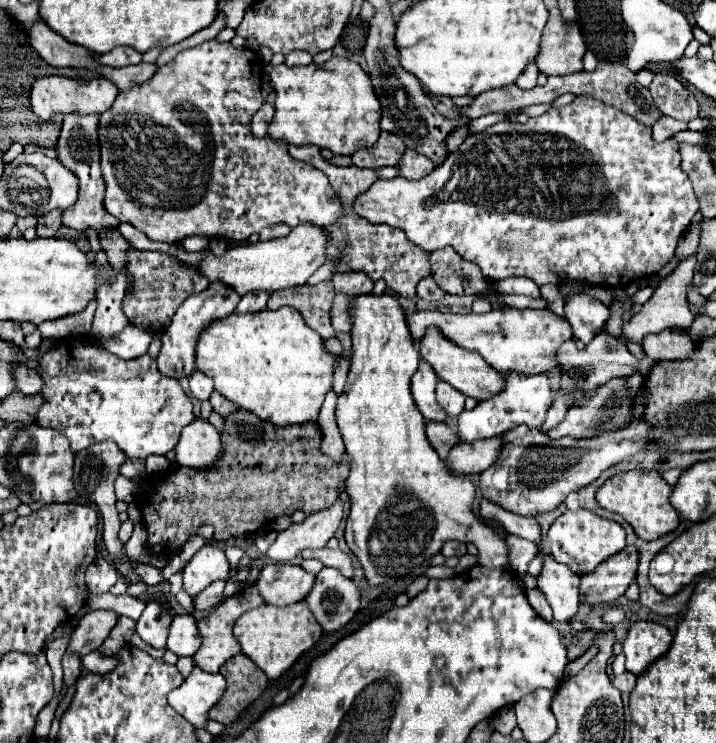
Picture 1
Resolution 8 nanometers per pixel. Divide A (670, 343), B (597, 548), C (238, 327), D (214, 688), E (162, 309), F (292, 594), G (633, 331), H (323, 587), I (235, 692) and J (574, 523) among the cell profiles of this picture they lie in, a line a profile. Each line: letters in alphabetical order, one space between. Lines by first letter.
A
B J
C
D
E
F
G
H
I

